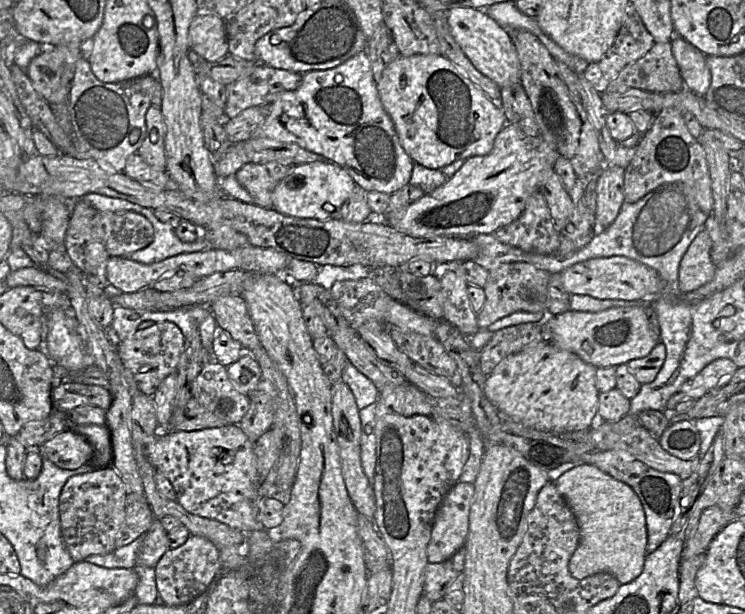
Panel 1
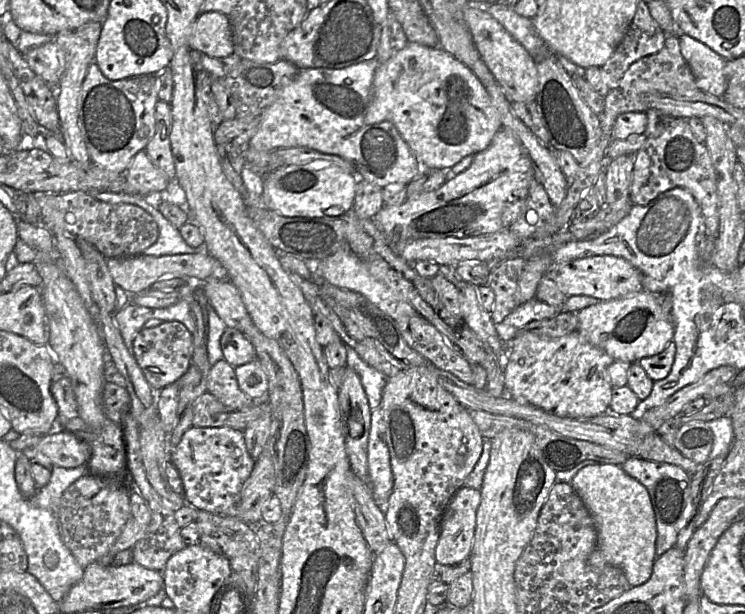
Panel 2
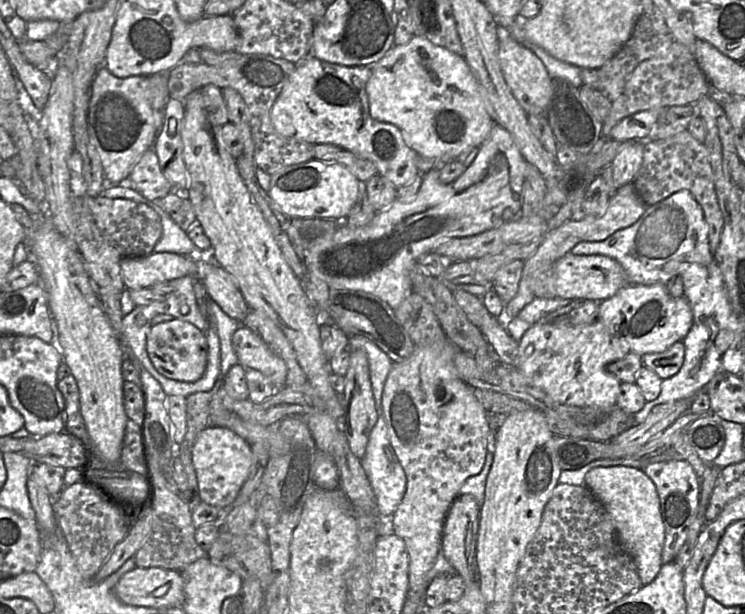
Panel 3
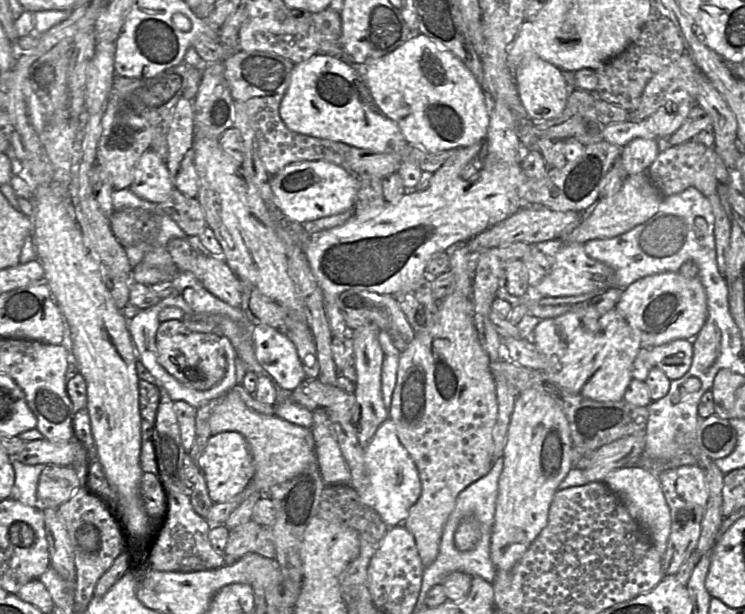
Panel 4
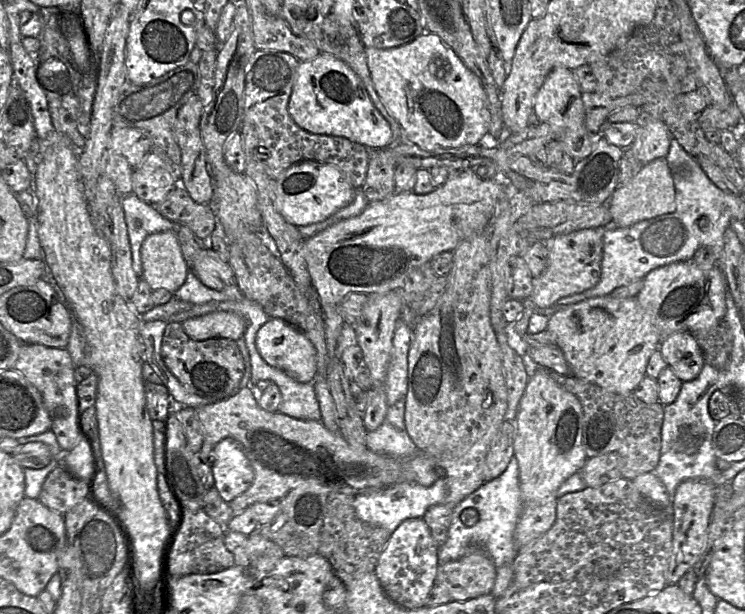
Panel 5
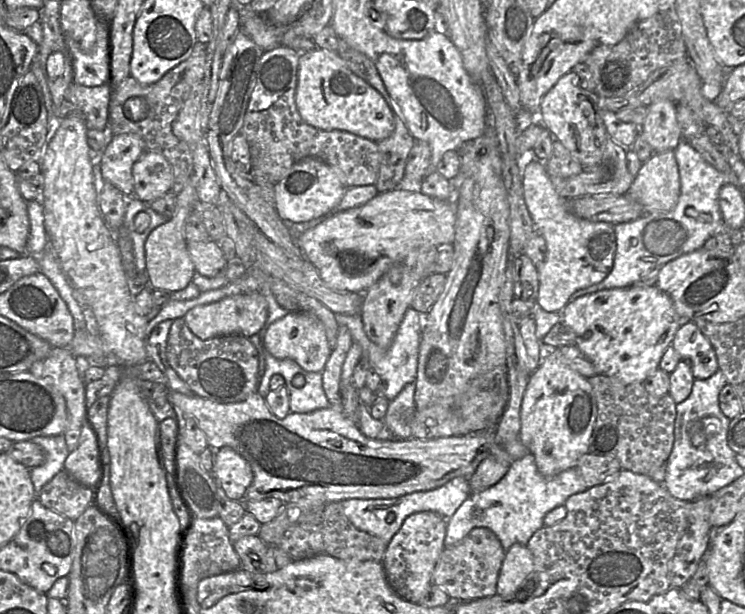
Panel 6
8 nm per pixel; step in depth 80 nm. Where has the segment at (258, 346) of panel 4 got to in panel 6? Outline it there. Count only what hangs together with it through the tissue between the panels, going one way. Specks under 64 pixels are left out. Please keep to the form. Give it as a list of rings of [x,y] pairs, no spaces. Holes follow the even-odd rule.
[[[288,313],[258,333],[262,335],[262,346],[272,357],[294,360],[306,372],[321,372],[329,359],[330,347],[323,324],[307,313]]]

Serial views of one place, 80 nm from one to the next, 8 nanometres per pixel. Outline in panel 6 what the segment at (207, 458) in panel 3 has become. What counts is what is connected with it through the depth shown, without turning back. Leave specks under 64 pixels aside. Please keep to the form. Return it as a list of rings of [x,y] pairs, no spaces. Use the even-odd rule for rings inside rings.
[[[230,447],[216,450],[213,474],[224,495],[242,501],[253,481],[253,470],[245,458]]]

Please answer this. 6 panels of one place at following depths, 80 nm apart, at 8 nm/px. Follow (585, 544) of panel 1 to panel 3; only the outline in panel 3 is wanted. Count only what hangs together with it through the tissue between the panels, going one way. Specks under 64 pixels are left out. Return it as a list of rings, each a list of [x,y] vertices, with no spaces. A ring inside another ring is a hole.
[[[602,466],[586,473],[584,486],[611,517],[617,543],[633,559],[642,584],[652,582],[663,565],[661,555],[665,540],[659,496],[653,481],[641,469]]]

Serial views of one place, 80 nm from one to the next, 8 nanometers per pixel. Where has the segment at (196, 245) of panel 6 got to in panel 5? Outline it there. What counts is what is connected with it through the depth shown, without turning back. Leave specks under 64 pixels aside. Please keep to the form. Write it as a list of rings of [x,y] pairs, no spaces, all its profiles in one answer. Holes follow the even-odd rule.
[[[203,247],[196,255],[192,272],[207,287],[214,290],[224,290],[235,285],[236,278],[229,262],[210,247]]]

